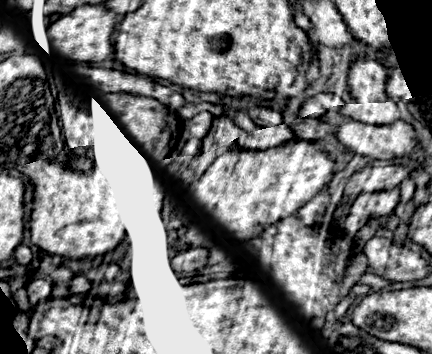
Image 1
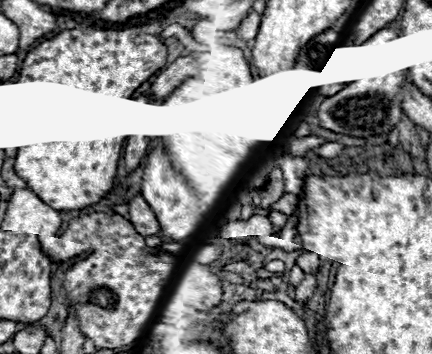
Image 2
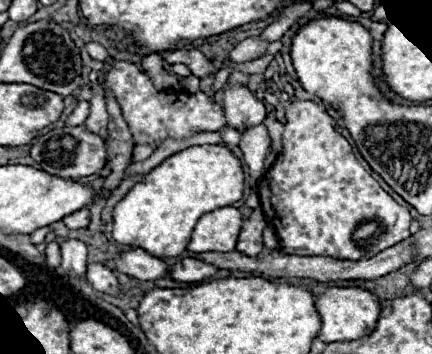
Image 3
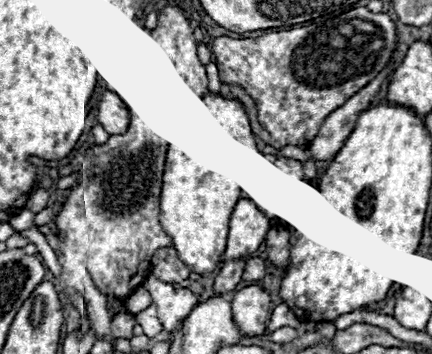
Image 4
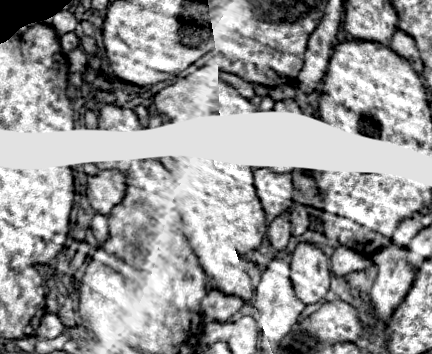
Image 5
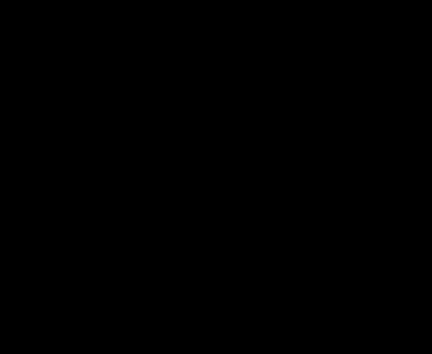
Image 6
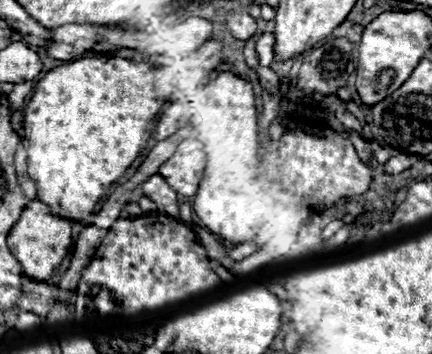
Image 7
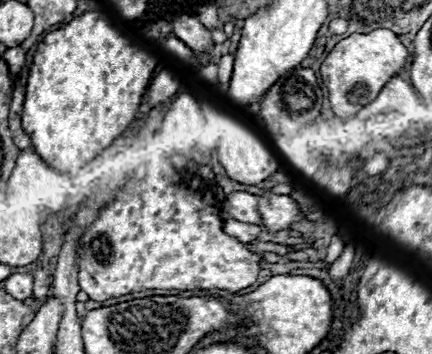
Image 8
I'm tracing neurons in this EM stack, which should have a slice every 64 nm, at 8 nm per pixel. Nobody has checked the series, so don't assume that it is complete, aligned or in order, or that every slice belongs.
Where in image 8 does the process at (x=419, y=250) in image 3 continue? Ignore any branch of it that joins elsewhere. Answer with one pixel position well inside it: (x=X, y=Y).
(x=36, y=346)

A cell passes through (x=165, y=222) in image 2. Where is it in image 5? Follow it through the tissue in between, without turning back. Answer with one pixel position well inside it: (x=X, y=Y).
(x=272, y=189)

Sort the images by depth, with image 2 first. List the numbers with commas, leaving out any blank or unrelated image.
2, 8, 3, 7, 1, 5, 4

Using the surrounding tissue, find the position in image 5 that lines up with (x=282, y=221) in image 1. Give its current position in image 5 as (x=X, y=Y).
(x=201, y=267)

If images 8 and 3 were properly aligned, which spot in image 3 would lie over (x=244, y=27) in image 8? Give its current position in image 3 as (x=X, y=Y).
(x=36, y=228)

